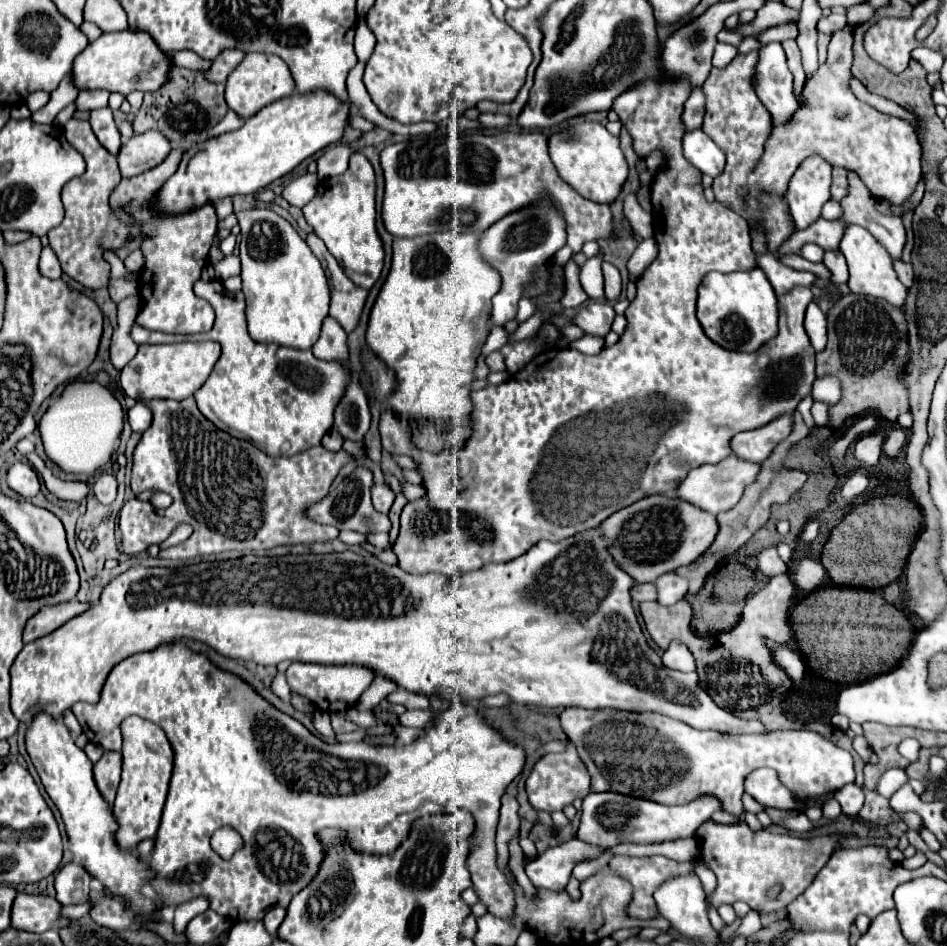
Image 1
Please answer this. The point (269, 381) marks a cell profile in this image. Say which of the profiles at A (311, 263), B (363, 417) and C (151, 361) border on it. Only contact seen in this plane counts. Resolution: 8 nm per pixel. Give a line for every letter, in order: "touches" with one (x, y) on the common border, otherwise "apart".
A: touches (261, 341)
B: touches (345, 393)
C: touches (193, 340)

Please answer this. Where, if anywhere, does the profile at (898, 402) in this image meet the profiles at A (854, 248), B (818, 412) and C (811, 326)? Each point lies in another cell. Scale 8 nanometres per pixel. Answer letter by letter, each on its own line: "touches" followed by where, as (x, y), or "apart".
A: touches (877, 297)
B: touches (828, 415)
C: touches (826, 336)

